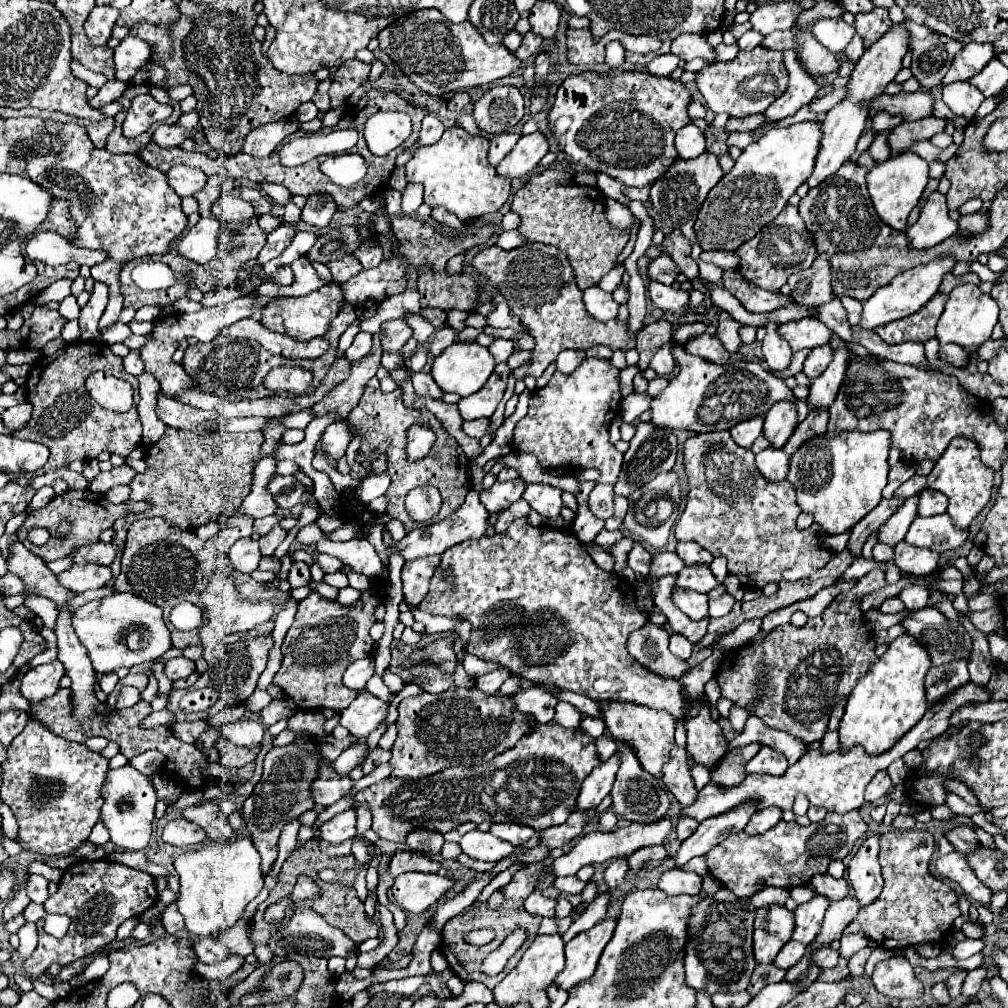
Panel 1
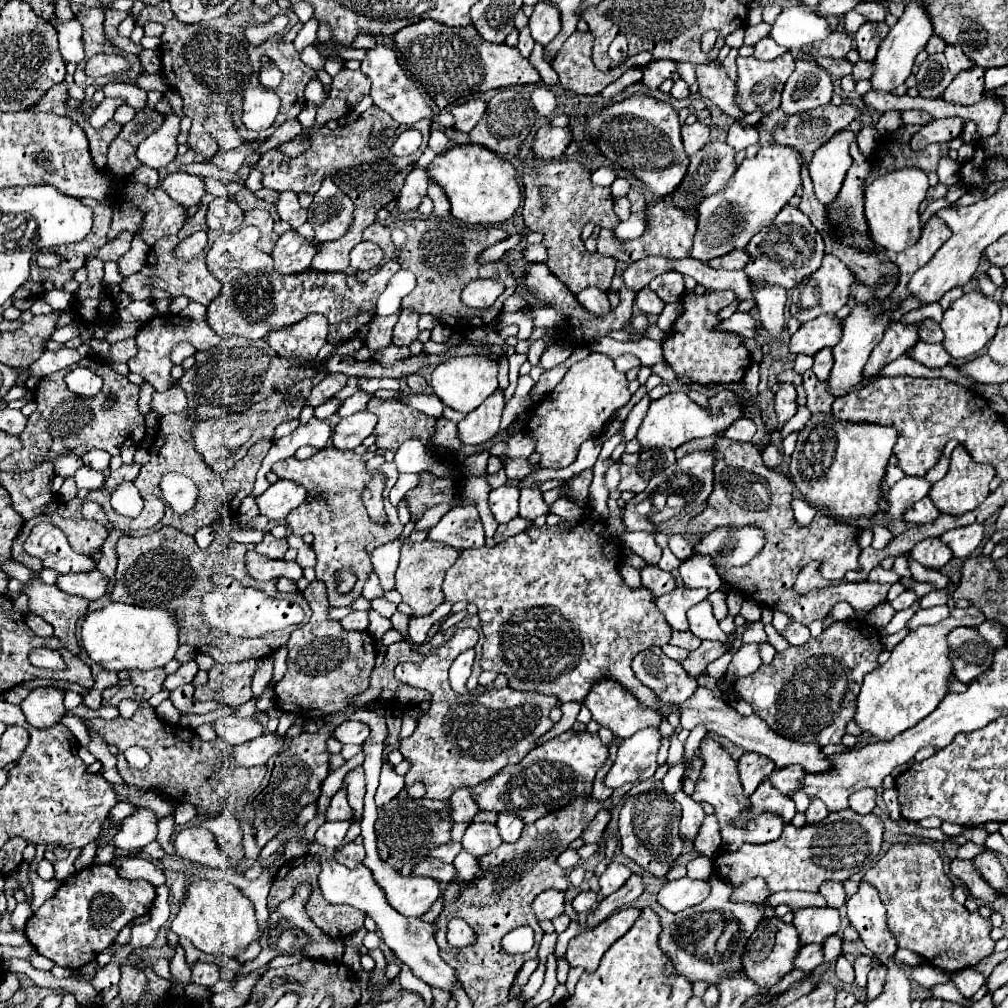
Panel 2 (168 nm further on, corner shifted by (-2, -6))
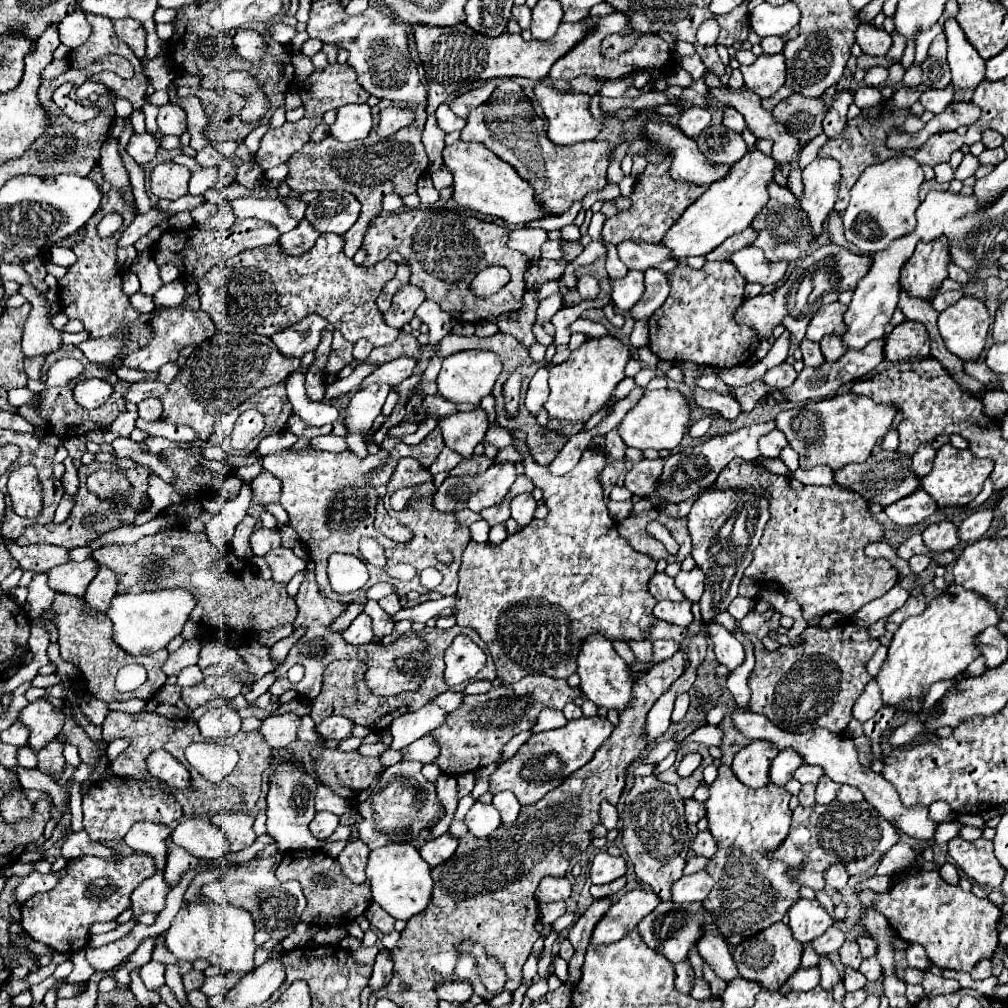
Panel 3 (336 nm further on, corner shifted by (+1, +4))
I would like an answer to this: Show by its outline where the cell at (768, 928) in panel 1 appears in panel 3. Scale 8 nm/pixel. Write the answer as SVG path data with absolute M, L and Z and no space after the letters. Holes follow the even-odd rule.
M776 922L774 926L760 932L758 936L742 942L734 952L734 962L742 978L758 982L762 988L778 990L798 970L802 948L804 946L792 938L790 928L784 922Z

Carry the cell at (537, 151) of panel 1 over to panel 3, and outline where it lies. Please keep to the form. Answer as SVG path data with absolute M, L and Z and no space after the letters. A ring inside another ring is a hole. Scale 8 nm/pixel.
M542 80L534 86L534 94L548 118L548 138L554 144L578 144L578 142L588 142L594 140L600 130L604 128L604 120L596 120L590 114L590 96L588 94L574 94L574 92L560 92L552 86L552 82Z

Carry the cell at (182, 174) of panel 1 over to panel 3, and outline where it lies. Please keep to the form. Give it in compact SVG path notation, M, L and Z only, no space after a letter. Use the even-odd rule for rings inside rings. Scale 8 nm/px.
M162 162L154 166L150 174L150 192L160 200L162 198L176 200L188 192L188 180L190 180L188 168L178 166L174 162Z

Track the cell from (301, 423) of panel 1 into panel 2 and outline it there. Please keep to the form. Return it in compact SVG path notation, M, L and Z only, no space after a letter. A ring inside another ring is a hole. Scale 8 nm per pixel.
M331 398L329 402L325 402L325 404L321 404L319 408L315 408L315 414L313 414L313 416L315 416L317 420L327 420L329 416L333 416L333 414L337 412L337 408L339 408L339 406L341 406L341 402Z

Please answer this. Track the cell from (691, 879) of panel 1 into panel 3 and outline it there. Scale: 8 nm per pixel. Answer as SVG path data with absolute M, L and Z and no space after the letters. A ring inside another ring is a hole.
M696 872L690 876L682 876L672 886L672 902L700 902L704 900L714 886L714 880L706 872Z

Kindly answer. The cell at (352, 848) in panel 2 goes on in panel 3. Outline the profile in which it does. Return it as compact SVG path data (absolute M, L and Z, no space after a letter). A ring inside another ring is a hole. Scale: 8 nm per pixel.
M354 840L354 842L348 842L346 848L342 850L342 854L338 856L338 862L342 864L342 870L344 874L360 884L360 882L366 882L366 864L368 864L368 846L362 842L362 840Z

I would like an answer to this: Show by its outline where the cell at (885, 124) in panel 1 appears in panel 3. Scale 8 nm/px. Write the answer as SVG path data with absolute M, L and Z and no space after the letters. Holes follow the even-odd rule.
M952 86L942 88L942 90L928 88L928 90L922 92L920 102L924 104L926 110L932 110L934 114L940 114L940 112L946 110L946 106L950 106L954 102L954 88Z

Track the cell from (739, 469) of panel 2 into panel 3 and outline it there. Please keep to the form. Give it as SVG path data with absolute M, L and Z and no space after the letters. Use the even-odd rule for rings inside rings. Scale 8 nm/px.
M734 460L718 476L716 488L744 488L754 494L764 494L769 500L770 520L766 524L760 546L754 552L754 560L746 568L746 576L760 580L764 584L774 584L786 598L798 600L802 606L802 616L812 620L828 612L842 612L846 618L852 618L864 604L884 596L896 582L898 570L886 558L868 558L864 548L872 542L884 538L884 526L872 518L870 506L856 492L844 490L840 486L804 486L802 490L792 490L786 476L768 474L764 468L754 466L752 462Z

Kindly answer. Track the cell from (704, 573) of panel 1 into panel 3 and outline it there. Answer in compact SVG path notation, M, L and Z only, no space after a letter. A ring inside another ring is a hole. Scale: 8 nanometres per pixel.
M660 600L652 614L658 620L664 620L664 622L670 622L670 624L676 624L676 626L688 626L692 622L690 606L692 606L692 602L686 602L686 600L682 600L682 602Z

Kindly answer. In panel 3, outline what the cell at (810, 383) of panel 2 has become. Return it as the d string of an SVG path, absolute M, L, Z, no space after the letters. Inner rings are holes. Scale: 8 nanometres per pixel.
M804 338L800 342L800 352L802 352L802 360L804 360L806 366L816 368L816 366L820 366L820 362L824 362L824 356L820 352L820 344L816 344L816 342L808 340L808 338Z

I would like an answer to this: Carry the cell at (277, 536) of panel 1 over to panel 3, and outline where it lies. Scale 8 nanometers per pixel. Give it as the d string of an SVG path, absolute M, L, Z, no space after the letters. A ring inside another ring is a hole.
M258 528L254 530L252 538L250 538L250 548L254 552L254 556L264 556L268 550L278 548L280 546L280 532L278 528Z

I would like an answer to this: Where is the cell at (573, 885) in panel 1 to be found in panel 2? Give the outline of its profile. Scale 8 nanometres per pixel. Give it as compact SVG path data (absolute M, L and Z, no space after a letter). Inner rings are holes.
M581 890L575 896L575 900L573 900L573 908L579 914L581 912L589 912L595 906L595 902L597 902L597 892L593 892L593 890Z

